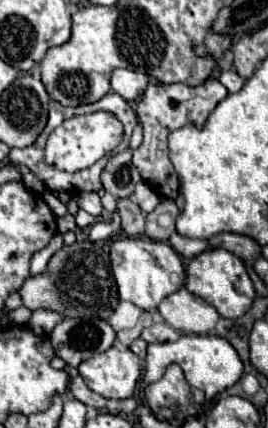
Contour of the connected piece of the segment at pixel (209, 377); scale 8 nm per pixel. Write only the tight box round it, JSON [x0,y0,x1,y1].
[143,334,243,402]

